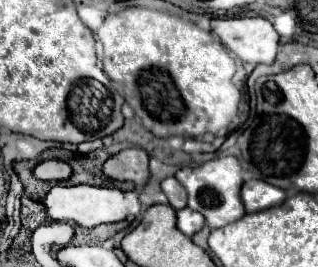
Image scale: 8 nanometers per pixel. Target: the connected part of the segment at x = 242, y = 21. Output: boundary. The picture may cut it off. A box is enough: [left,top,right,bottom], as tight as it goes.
[211,16,279,74]

